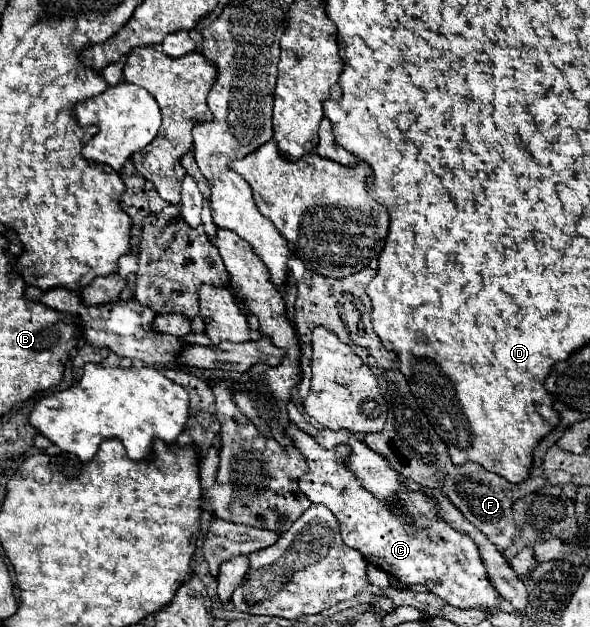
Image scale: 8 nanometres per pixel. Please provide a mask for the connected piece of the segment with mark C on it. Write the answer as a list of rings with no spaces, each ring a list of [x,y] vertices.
[[[294,423],[286,429],[286,433],[294,437],[294,445],[302,451],[310,467],[310,471],[300,479],[302,493],[310,497],[312,503],[324,503],[338,517],[340,533],[348,547],[358,549],[368,563],[384,569],[404,585],[424,585],[428,591],[436,593],[454,607],[488,609],[498,605],[498,593],[486,575],[476,543],[446,525],[438,517],[438,507],[434,501],[412,489],[400,495],[406,503],[406,513],[418,525],[416,529],[410,529],[396,521],[396,517],[390,513],[390,507],[366,491],[362,483],[346,469],[342,463],[350,453],[346,445],[338,445],[336,449],[326,451],[312,437],[308,437],[308,433],[302,433]]]

